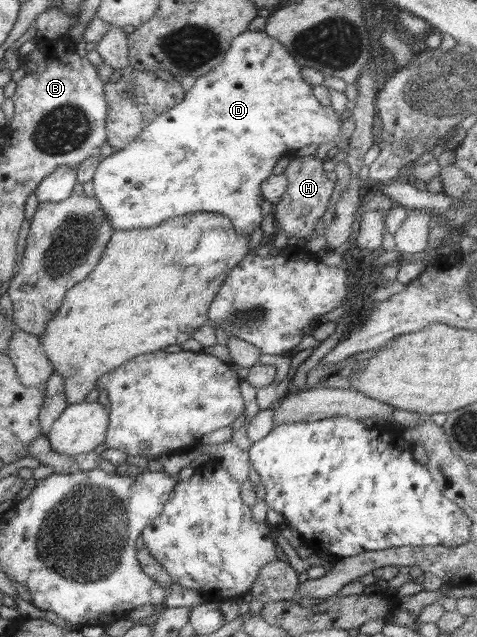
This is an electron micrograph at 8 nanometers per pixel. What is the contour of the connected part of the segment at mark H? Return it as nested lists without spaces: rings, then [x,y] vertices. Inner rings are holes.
[[[311,155],[304,157],[294,156],[294,159],[289,162],[283,174],[287,177],[288,187],[285,194],[273,205],[272,215],[275,218],[275,223],[281,227],[283,233],[287,233],[289,237],[296,236],[298,239],[305,239],[307,242],[312,239],[315,223],[322,218],[329,205],[329,198],[335,190],[335,183],[327,177],[327,172],[323,169],[323,160]]]

